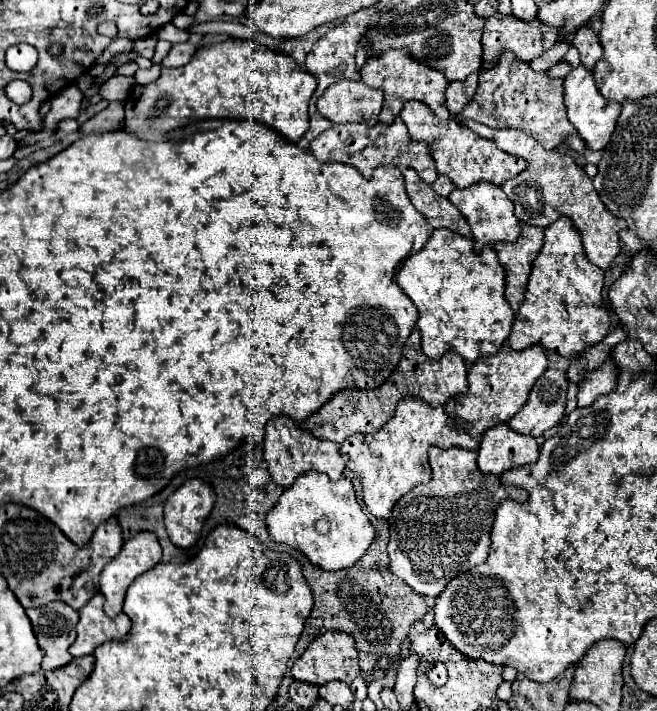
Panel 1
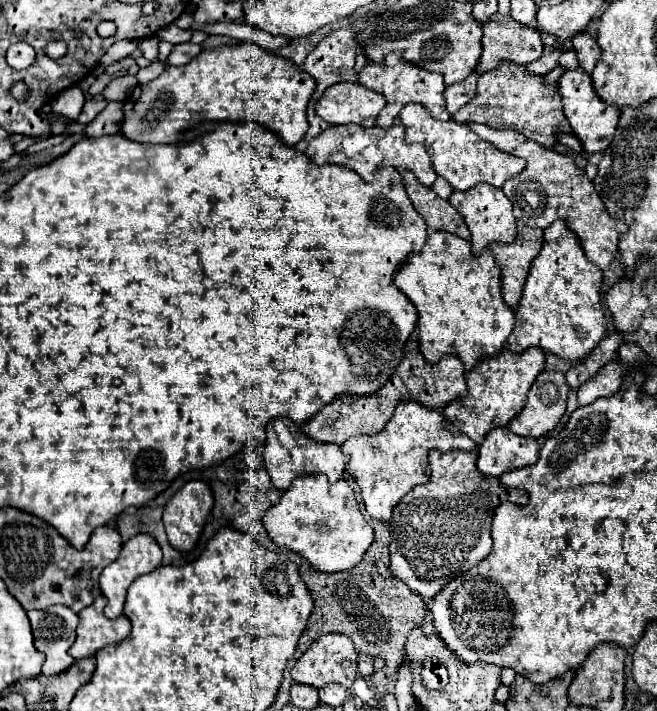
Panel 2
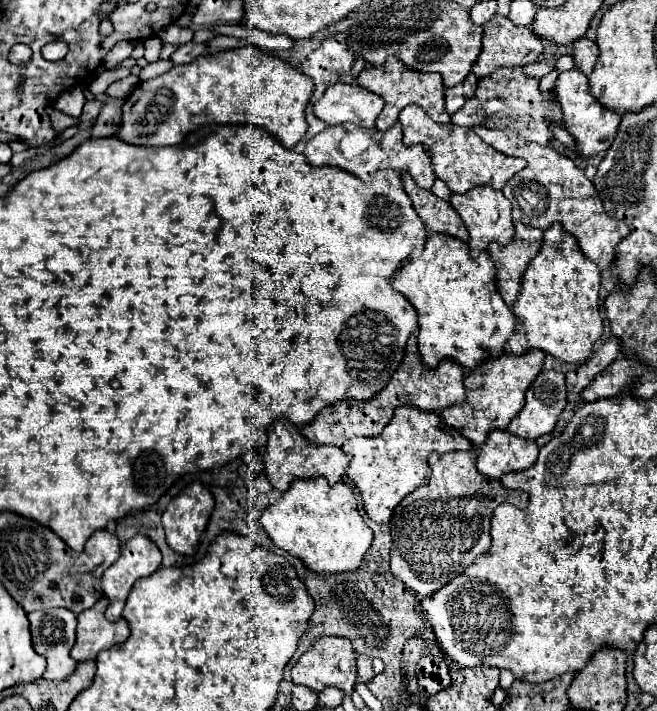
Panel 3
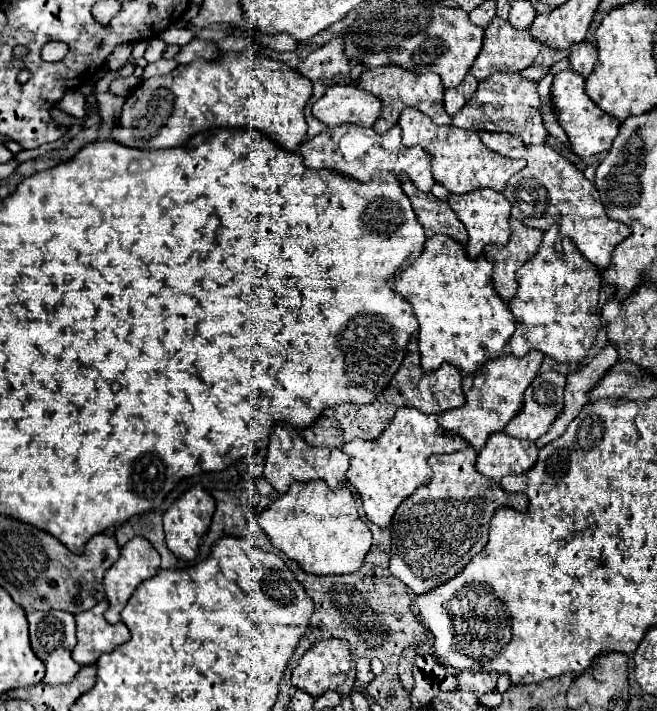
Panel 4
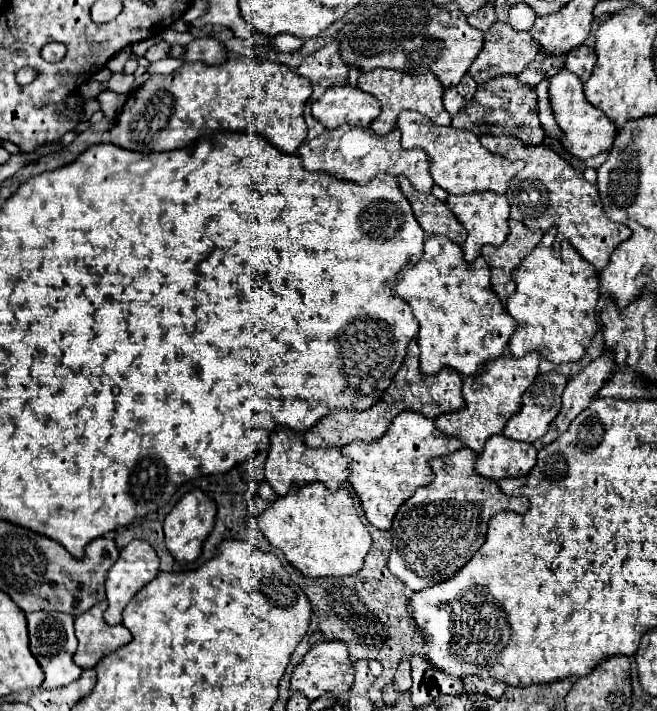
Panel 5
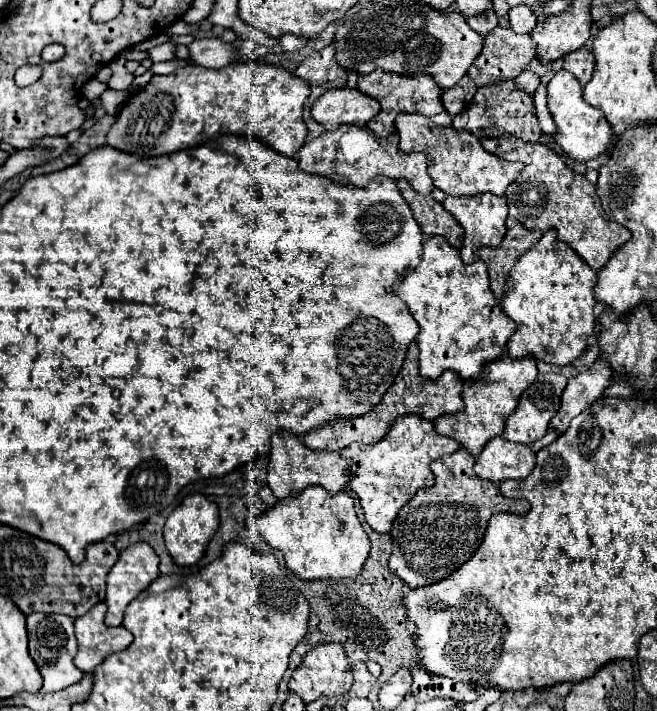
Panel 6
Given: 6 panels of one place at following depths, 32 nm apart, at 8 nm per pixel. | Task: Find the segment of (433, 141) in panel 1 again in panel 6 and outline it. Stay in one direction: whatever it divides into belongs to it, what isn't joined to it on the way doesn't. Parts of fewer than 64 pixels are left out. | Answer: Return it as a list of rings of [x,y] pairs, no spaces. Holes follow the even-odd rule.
[[[400,114],[394,122],[398,130],[398,148],[402,152],[422,152],[428,158],[428,174],[438,190],[446,196],[474,196],[474,194],[496,194],[504,196],[508,184],[516,180],[522,170],[522,162],[506,162],[492,154],[488,154],[480,140],[472,138],[472,134],[464,134],[454,128],[436,126],[428,118],[420,118],[420,114]]]

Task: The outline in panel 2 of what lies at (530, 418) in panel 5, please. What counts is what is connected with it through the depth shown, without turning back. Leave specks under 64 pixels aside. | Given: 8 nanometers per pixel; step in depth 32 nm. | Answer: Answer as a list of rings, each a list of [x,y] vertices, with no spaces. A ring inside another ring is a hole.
[[[558,370],[542,372],[528,390],[526,406],[508,424],[510,432],[530,438],[538,438],[550,432],[566,412],[566,398],[568,384],[564,374]]]

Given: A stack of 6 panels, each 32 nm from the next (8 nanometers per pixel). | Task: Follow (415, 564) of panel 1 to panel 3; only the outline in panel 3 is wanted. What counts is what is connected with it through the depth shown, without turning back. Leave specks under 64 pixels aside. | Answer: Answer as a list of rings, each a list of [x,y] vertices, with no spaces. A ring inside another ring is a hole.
[[[476,448],[464,452],[430,454],[430,482],[404,498],[404,502],[400,502],[392,514],[390,572],[420,598],[442,588],[488,550],[490,518],[496,506],[504,502],[514,504],[520,510],[528,506],[528,494],[522,490],[508,490],[500,482],[484,478],[476,470],[476,458]]]

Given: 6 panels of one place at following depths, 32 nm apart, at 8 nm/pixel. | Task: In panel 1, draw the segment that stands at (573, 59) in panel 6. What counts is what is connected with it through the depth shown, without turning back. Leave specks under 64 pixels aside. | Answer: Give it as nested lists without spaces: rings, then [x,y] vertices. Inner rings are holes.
[[[586,26],[584,30],[578,30],[574,34],[572,46],[578,48],[578,52],[580,52],[580,64],[584,68],[588,68],[588,70],[592,70],[594,64],[602,56],[602,46],[598,44],[598,34],[590,26]]]

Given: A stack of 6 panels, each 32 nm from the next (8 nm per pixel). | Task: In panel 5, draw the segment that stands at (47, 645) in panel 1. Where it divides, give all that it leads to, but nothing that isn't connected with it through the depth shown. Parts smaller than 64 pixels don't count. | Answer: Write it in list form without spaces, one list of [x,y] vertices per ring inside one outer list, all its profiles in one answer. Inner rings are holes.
[[[36,612],[26,616],[28,618],[28,636],[30,636],[30,652],[38,660],[40,668],[44,670],[44,684],[42,688],[54,690],[60,686],[72,684],[72,680],[80,678],[82,670],[76,668],[72,656],[76,652],[76,636],[74,636],[74,618],[68,614],[44,614]]]

